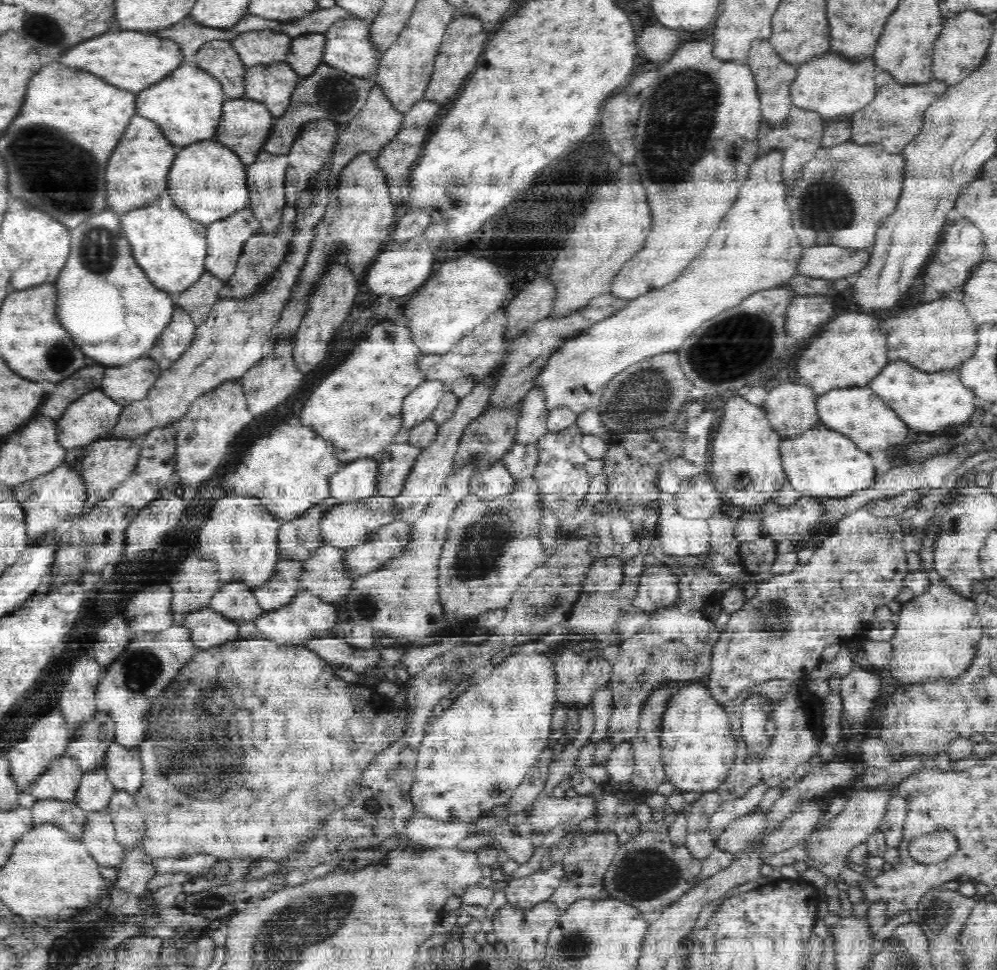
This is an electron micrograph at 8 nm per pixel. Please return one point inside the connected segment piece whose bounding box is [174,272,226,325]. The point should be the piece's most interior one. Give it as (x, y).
(197, 300)

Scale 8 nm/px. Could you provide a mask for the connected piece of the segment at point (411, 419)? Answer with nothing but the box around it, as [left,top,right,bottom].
[399,381,444,430]

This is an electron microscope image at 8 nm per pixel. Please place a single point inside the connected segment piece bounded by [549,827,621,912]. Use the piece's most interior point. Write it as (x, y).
(586, 861)

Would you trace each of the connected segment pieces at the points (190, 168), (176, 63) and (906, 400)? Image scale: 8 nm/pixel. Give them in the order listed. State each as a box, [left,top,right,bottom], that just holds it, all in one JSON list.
[[167,138,249,225],[57,27,187,92],[868,362,976,432]]

